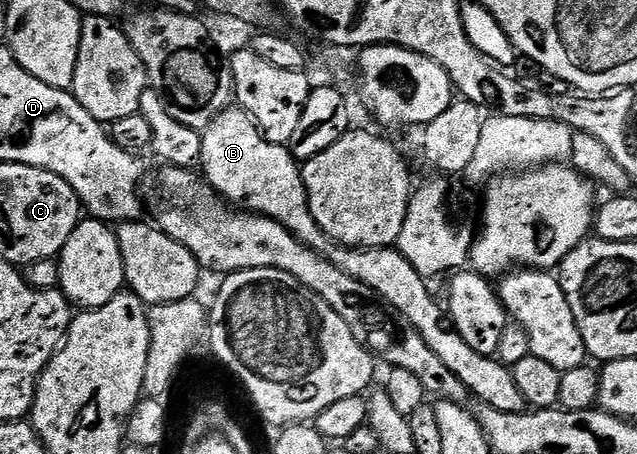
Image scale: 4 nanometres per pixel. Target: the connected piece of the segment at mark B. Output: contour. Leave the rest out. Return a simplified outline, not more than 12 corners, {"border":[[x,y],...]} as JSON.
{"border":[[229,107],[202,130],[224,201],[281,223],[413,323],[476,402],[528,408],[510,368],[477,355],[398,248],[321,231],[300,162]]}

